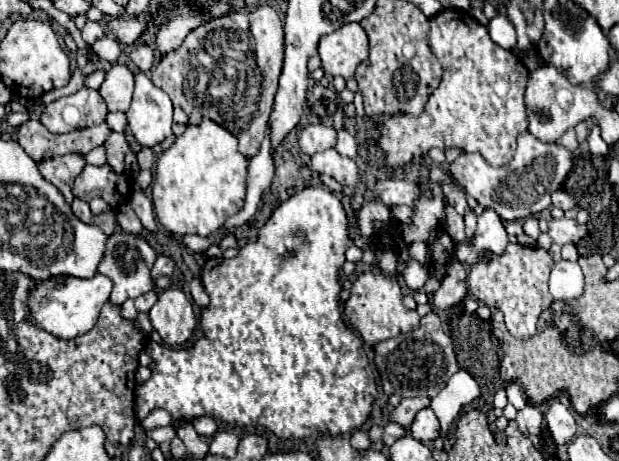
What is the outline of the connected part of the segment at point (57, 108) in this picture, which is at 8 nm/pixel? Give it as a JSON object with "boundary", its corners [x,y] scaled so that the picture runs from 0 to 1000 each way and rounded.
{"boundary":[[[129,191],[126,200],[94,213],[84,226],[74,226],[65,265],[84,291],[103,291],[116,282],[132,282],[145,273],[158,273],[171,260],[174,234],[158,195]]]}

